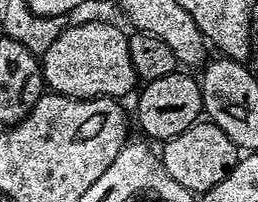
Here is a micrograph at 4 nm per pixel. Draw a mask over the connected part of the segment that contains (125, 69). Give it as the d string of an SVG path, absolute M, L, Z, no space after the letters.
M91 20L88 24L72 23L49 50L41 53L44 85L52 93L76 100L92 100L98 96L124 98L131 91L134 93L137 77L133 58L129 58L127 37L128 33L115 24L102 24L99 20Z

